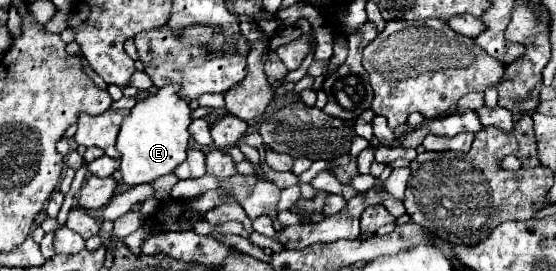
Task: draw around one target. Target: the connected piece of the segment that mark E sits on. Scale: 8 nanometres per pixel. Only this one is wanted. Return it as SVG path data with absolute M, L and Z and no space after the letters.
M168 84L160 88L156 94L138 100L136 106L130 110L130 114L124 118L124 124L118 134L116 148L122 154L120 158L120 172L124 178L124 184L138 186L148 184L162 174L170 174L184 158L188 148L188 126L192 122L190 118L190 106L186 100L178 96L180 84Z

